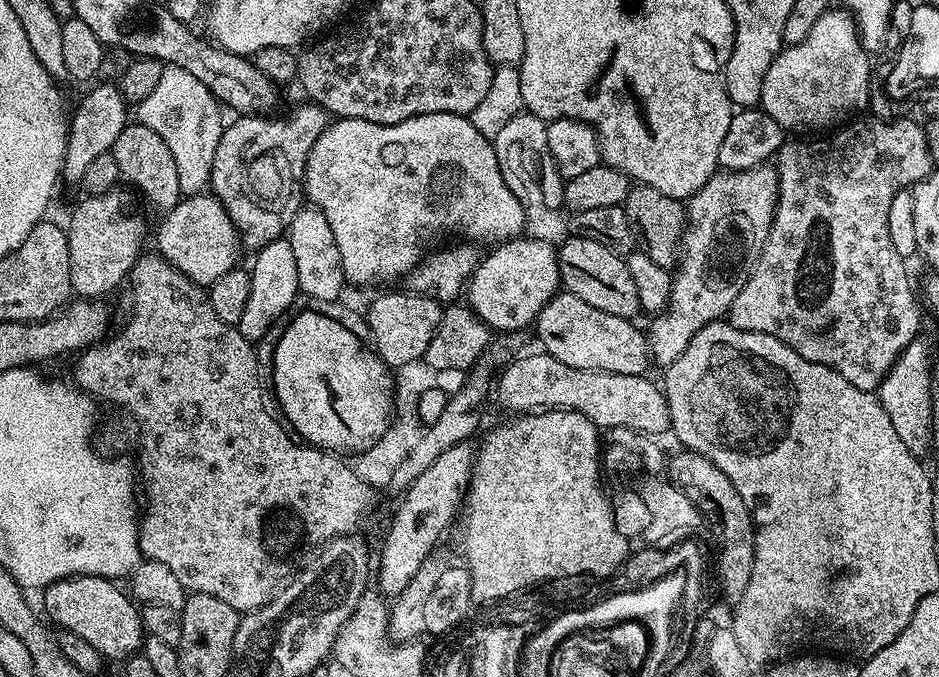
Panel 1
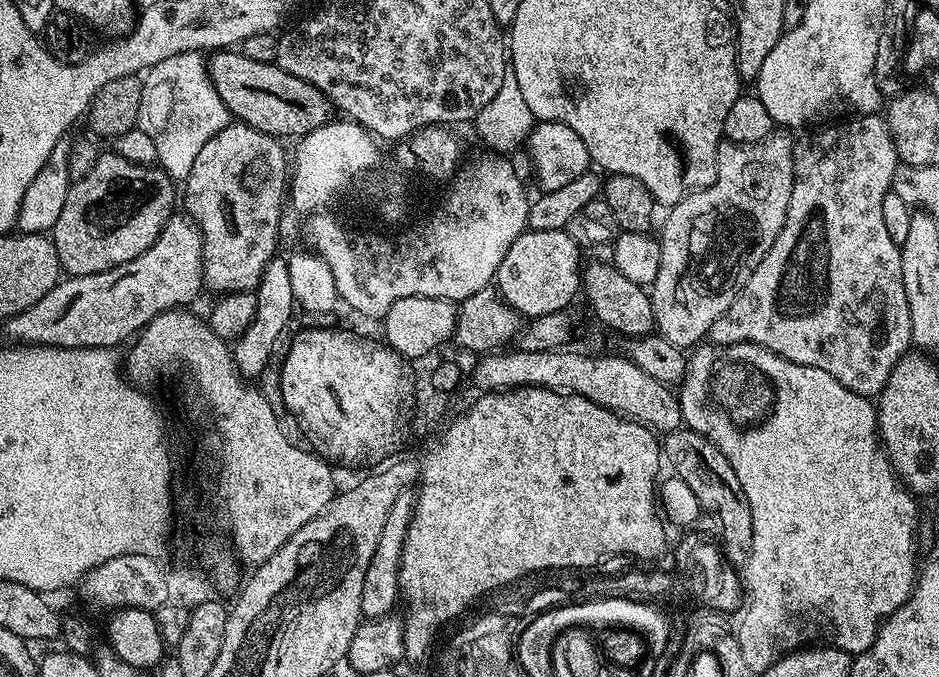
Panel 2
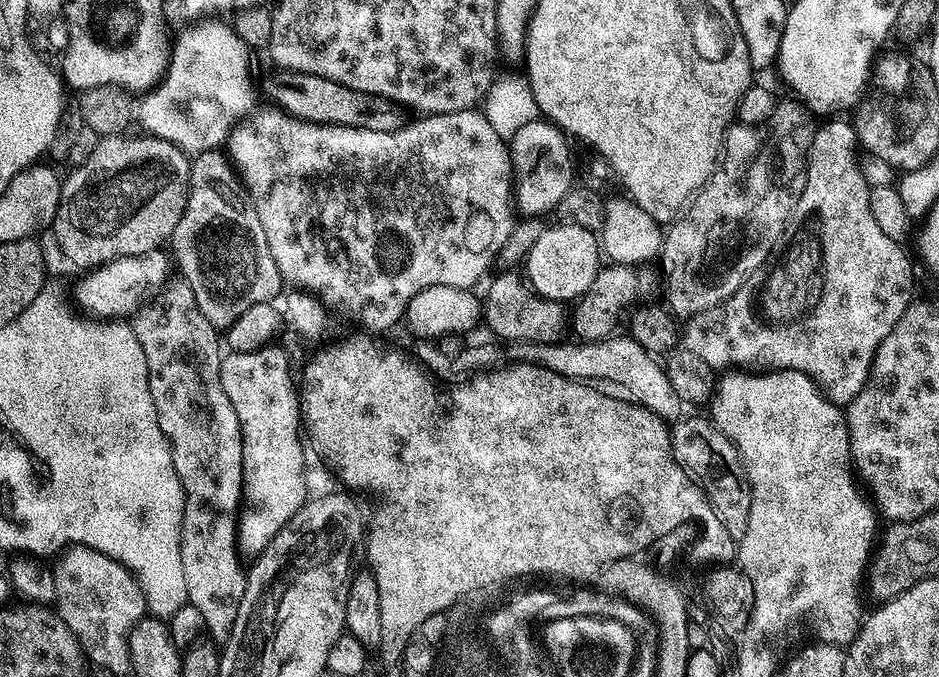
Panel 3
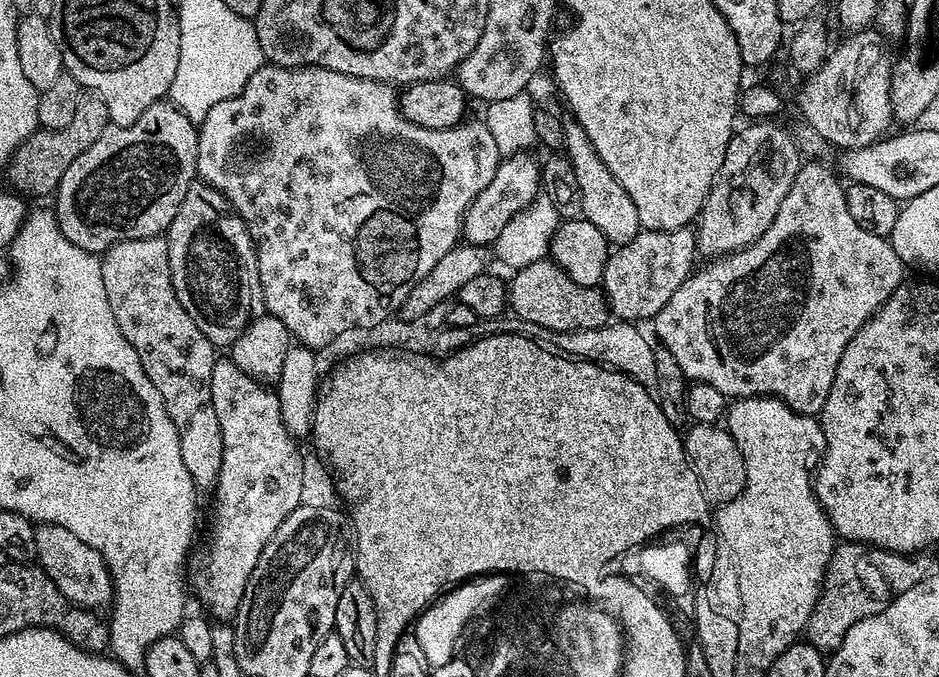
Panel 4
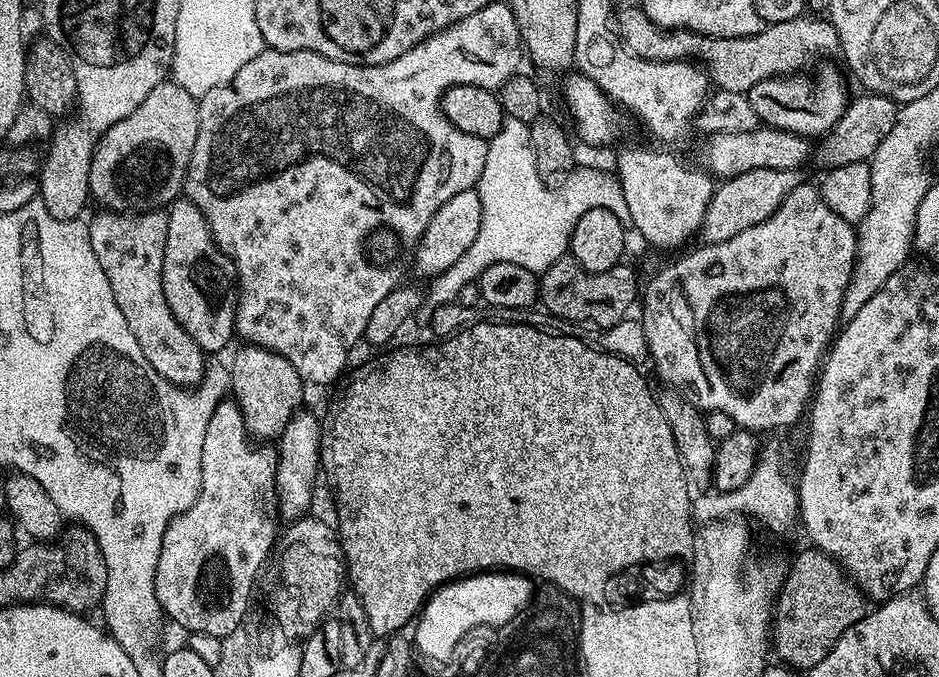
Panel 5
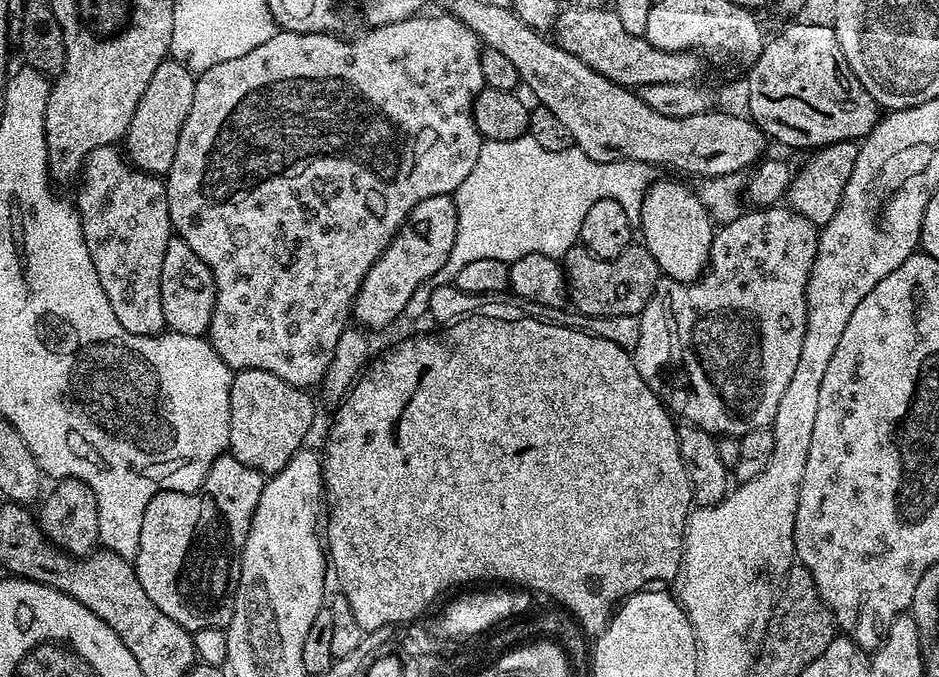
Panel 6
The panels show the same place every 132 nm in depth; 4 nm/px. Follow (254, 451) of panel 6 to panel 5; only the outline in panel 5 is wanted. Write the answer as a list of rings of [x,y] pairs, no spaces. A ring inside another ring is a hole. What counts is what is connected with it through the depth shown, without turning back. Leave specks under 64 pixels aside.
[[[245,343],[232,356],[230,363],[230,392],[242,410],[242,418],[253,437],[261,436],[261,441],[279,437],[280,431],[288,425],[288,420],[301,407],[304,400],[305,381],[290,361],[269,348]]]

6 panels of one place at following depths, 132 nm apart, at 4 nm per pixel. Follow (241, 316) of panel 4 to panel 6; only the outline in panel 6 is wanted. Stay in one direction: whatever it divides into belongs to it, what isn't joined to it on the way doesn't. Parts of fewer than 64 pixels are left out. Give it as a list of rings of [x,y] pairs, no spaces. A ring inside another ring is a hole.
[[[178,238],[169,240],[166,254],[162,258],[162,314],[165,325],[178,334],[204,336],[210,326],[216,301],[216,283],[210,268],[186,242]]]

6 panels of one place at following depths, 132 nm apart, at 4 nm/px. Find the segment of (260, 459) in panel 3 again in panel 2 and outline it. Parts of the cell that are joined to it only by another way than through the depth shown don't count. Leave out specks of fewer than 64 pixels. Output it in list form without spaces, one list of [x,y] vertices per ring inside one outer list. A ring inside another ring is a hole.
[[[273,258],[266,266],[260,284],[254,291],[256,294],[254,322],[241,334],[240,339],[235,341],[233,349],[236,368],[246,378],[256,378],[252,376],[263,374],[264,367],[267,366],[268,359],[271,358],[272,351],[275,350],[276,343],[280,340],[280,335],[287,330],[288,323],[292,320],[292,308],[297,307],[293,287],[290,286],[290,270],[287,259]]]

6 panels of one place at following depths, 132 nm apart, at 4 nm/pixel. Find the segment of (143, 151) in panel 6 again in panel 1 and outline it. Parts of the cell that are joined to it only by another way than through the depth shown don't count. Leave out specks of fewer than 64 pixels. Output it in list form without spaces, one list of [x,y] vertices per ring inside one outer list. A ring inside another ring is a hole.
[[[117,186],[111,188],[106,194],[98,194],[97,196],[85,195],[84,201],[77,206],[72,212],[72,217],[66,223],[66,231],[68,233],[68,249],[70,250],[70,282],[72,283],[73,293],[80,298],[104,298],[107,297],[107,292],[112,292],[121,283],[125,283],[126,277],[131,272],[138,257],[141,255],[140,243],[144,240],[144,216],[140,213],[140,208],[136,205],[136,200],[128,192],[123,192],[123,187]]]

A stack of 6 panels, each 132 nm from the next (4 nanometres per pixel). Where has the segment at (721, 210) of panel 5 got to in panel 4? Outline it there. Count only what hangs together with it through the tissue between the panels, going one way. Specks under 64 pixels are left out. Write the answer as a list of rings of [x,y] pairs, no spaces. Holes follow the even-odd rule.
[[[691,227],[678,230],[641,230],[630,242],[619,245],[609,255],[602,281],[602,291],[608,300],[608,311],[620,322],[651,321],[674,298],[674,290],[682,286],[694,271],[692,263],[698,260],[696,233]]]

